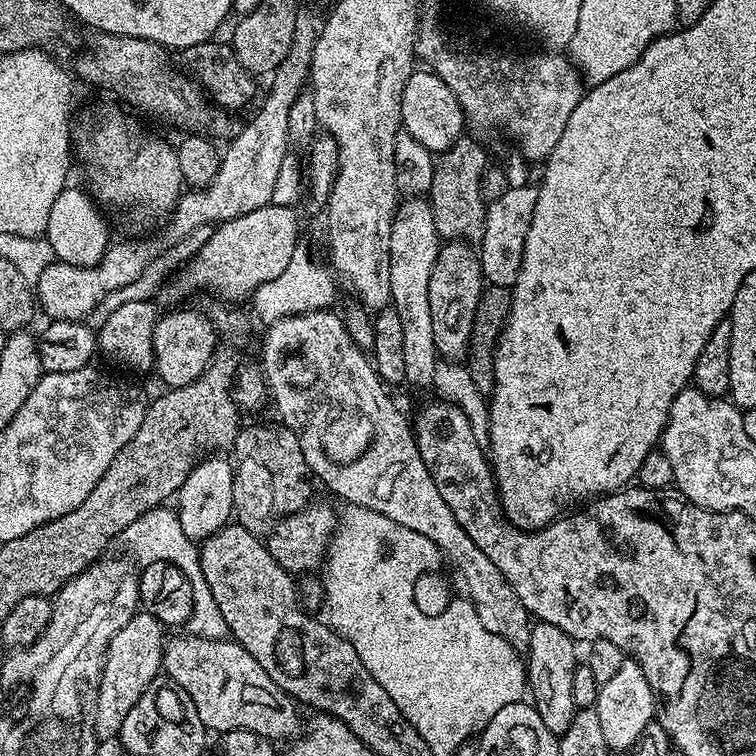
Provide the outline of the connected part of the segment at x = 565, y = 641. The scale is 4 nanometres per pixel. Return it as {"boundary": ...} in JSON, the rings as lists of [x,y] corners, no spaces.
{"boundary":[[[536,622],[531,625],[531,629],[530,642],[526,649],[526,684],[530,689],[530,700],[538,710],[546,730],[559,738],[570,727],[570,722],[574,722],[577,709],[573,683],[574,670],[578,666],[578,644],[566,634],[566,630],[558,630],[558,626]]]}

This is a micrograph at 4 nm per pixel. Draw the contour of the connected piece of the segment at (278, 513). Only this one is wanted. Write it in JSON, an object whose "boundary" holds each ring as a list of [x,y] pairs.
{"boundary":[[[283,424],[250,426],[237,431],[232,447],[236,454],[234,498],[237,523],[261,538],[272,532],[274,524],[290,513],[300,512],[311,501],[312,475],[302,453],[299,433]]]}

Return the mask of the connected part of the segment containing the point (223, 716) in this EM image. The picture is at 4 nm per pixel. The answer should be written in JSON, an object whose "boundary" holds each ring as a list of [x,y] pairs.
{"boundary":[[[176,636],[167,641],[164,646],[164,667],[163,671],[168,672],[167,679],[182,689],[194,702],[198,710],[198,718],[202,718],[205,729],[209,733],[223,734],[230,730],[250,730],[259,736],[265,736],[270,742],[287,741],[289,738],[296,738],[302,732],[302,720],[296,713],[297,701],[285,694],[280,687],[258,666],[254,654],[250,654],[241,644],[231,638],[225,640],[211,640],[208,636]]]}

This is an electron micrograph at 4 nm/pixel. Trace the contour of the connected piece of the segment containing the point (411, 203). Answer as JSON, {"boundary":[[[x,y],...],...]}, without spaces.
{"boundary":[[[424,198],[401,199],[390,230],[390,294],[392,295],[390,304],[402,318],[402,330],[406,333],[406,381],[409,385],[417,384],[420,388],[434,385],[436,367],[442,359],[440,353],[436,351],[434,326],[430,318],[430,273],[434,271],[434,262],[438,258],[441,243],[442,237],[434,226],[431,203]]]}

